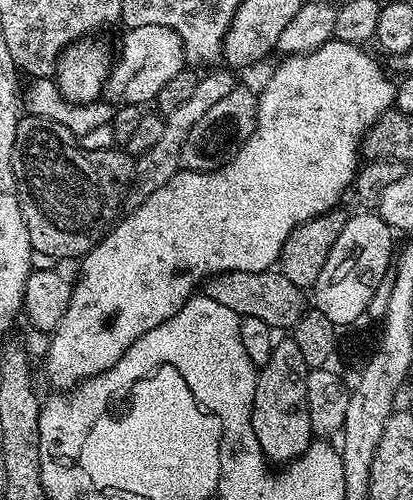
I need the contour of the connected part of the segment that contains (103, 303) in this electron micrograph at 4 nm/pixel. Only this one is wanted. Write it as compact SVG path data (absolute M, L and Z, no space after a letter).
M332 40L318 46L308 54L293 54L282 59L283 63L271 74L271 79L264 84L263 90L258 91L259 111L257 112L257 124L253 136L238 150L236 154L220 170L184 170L180 169L178 174L169 180L169 184L161 184L157 192L149 195L145 201L134 207L135 211L126 218L120 217L116 225L108 230L103 239L83 255L83 278L75 278L71 288L71 299L69 308L65 308L65 316L61 316L61 324L57 324L55 330L50 331L47 344L45 363L47 362L47 374L55 388L75 388L87 381L104 374L149 328L157 328L169 316L179 311L196 293L197 287L204 281L205 276L213 274L224 274L225 272L261 272L272 269L278 263L279 253L293 228L305 224L305 220L315 218L327 210L336 209L340 205L339 197L352 189L357 173L357 163L361 158L361 143L367 129L379 119L382 114L395 105L394 81L383 75L383 70L366 54L363 46L354 46L348 42Z

